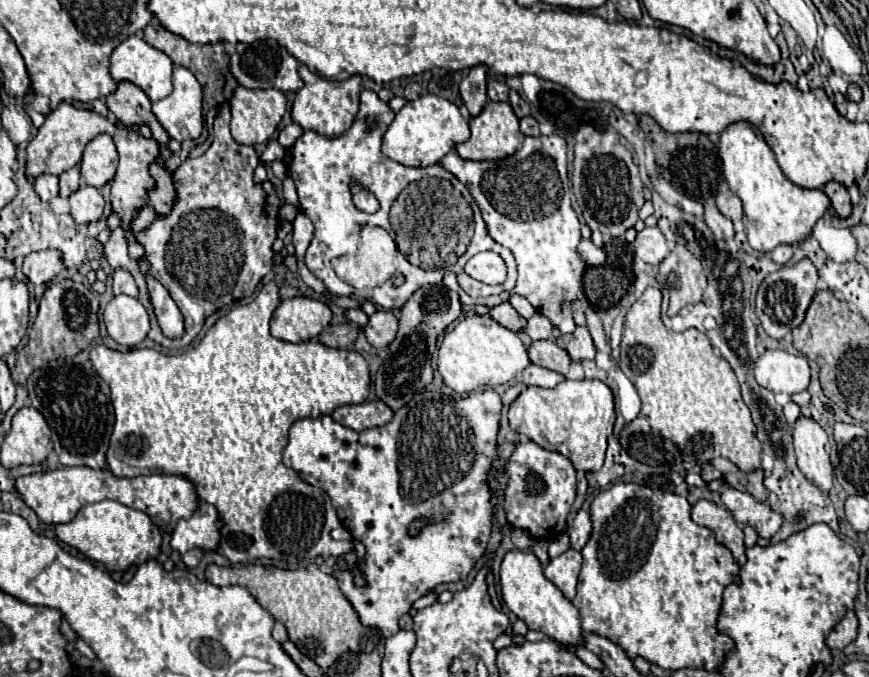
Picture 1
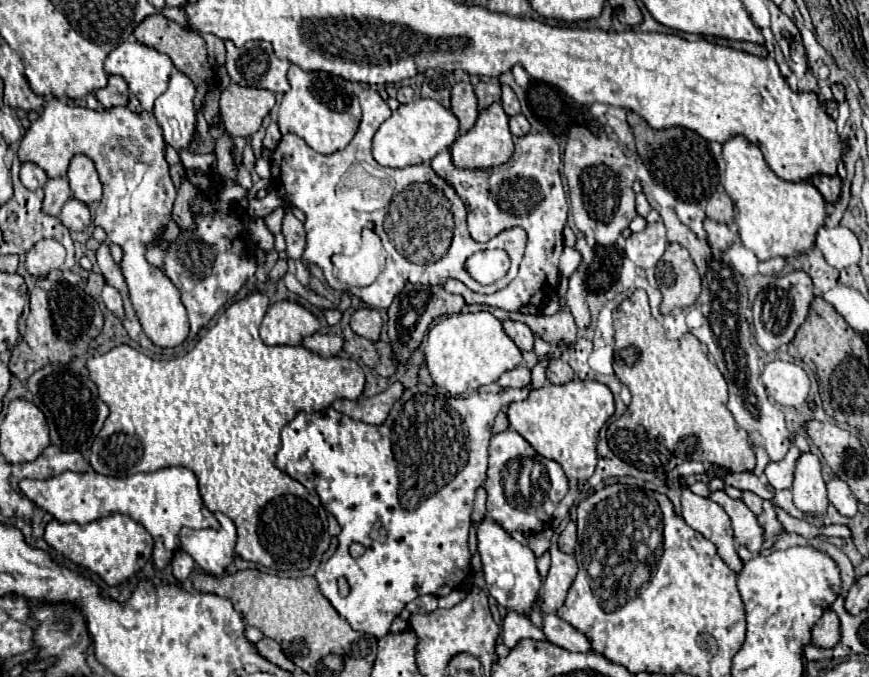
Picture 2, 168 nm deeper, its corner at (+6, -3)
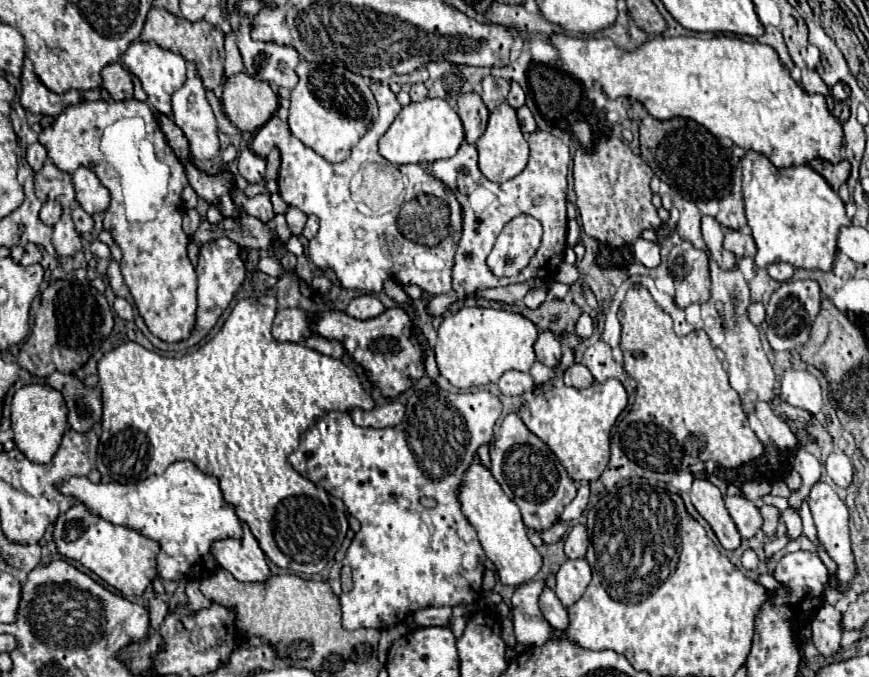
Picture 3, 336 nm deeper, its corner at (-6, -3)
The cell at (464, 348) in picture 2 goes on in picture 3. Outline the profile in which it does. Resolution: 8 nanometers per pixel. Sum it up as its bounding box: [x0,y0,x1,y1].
[433,308,537,390]

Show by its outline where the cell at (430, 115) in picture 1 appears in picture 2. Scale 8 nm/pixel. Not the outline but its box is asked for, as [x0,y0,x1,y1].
[373,98,459,168]

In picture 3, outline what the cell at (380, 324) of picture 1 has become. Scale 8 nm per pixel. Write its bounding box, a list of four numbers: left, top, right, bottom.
[345,294,385,320]

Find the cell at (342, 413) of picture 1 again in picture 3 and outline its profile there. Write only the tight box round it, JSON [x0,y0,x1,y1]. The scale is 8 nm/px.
[351,400,405,428]

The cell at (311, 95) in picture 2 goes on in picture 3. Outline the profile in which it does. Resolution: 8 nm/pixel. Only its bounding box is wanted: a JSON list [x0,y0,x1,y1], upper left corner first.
[287,60,377,164]

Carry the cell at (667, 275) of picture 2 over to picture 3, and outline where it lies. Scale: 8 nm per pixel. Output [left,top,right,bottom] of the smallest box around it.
[667,240,709,308]

